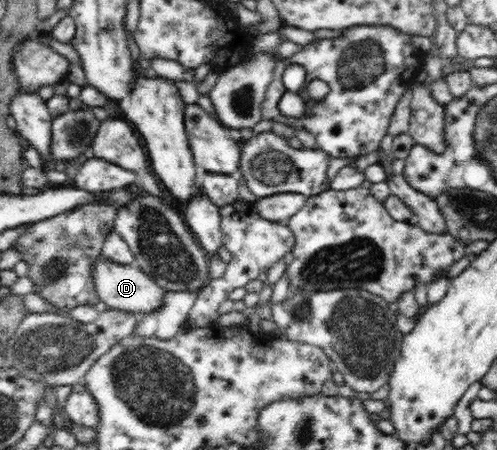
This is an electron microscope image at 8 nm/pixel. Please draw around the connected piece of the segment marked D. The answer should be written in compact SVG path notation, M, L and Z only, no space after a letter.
M99 256L91 264L90 273L99 298L106 303L108 309L119 309L142 316L162 307L165 289L154 283L154 280L134 263L114 263L113 260L105 259L105 256Z

